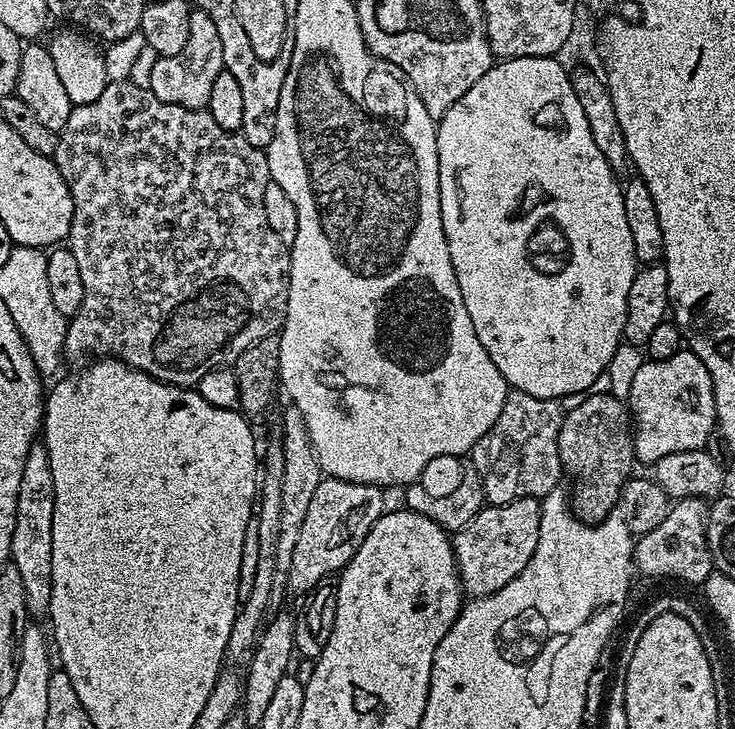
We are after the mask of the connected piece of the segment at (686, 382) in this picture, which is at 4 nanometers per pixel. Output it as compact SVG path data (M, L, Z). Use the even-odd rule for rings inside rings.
M681 350L665 360L645 359L644 365L634 374L630 382L630 394L626 398L630 423L634 429L632 450L637 461L655 466L658 458L666 454L678 454L678 450L698 450L704 448L712 432L717 431L716 407L714 406L714 386L706 366L693 352Z

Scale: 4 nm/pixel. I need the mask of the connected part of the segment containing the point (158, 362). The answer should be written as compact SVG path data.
M127 79L109 80L102 94L94 98L94 102L73 107L66 126L58 134L54 159L56 169L70 190L72 221L66 247L78 261L84 291L84 301L78 314L68 320L64 351L69 357L96 352L92 354L121 360L163 384L195 386L202 374L221 365L232 366L247 347L262 338L277 335L284 327L284 316L288 312L288 275L292 258L289 245L284 244L282 238L274 234L274 230L270 230L270 222L266 222L266 209L262 206L262 194L270 182L265 149L250 146L250 142L246 142L242 135L222 130L222 126L214 122L208 111L167 104L154 98L154 94L147 88L140 88Z

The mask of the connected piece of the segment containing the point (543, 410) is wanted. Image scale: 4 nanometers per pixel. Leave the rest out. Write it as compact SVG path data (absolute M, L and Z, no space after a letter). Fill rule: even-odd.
M509 391L502 406L502 414L498 414L498 422L494 422L494 426L490 426L490 430L478 438L470 453L471 466L482 482L484 498L488 504L505 504L527 496L543 498L561 483L562 469L558 458L558 430L562 419L560 406L557 401L543 400L534 394Z

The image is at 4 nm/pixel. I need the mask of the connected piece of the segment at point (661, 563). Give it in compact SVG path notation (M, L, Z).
M686 498L685 500L677 500L671 505L666 514L666 518L662 518L662 522L658 526L654 526L654 530L650 530L650 534L639 537L634 544L634 568L637 573L640 572L644 576L661 576L662 579L668 580L685 580L688 584L703 585L704 580L714 571L712 566L712 555L708 550L708 539L704 533L704 521L706 519L706 504L703 499L695 500L694 498Z

